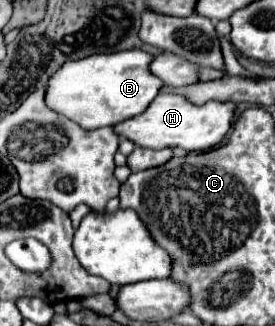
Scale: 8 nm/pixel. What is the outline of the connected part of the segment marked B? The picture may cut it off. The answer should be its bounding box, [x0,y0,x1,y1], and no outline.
[45,50,163,128]

